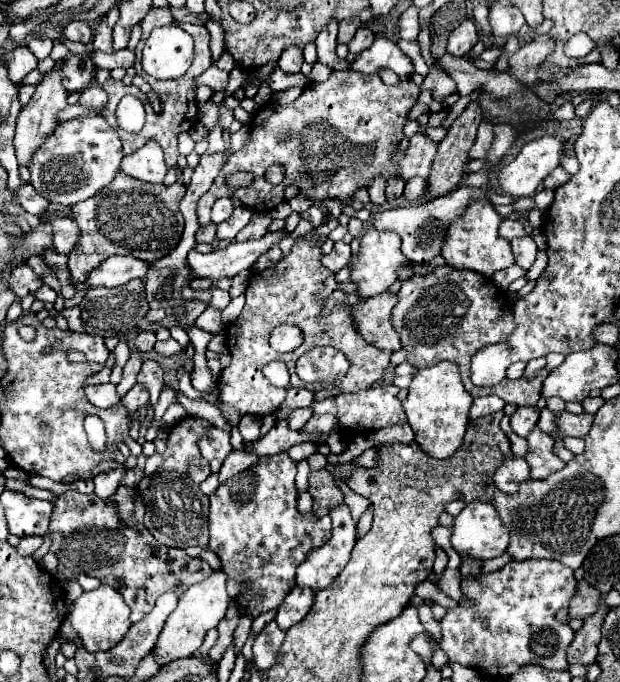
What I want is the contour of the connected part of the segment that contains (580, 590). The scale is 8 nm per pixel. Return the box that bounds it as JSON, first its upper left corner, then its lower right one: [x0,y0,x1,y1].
[568,580,600,620]

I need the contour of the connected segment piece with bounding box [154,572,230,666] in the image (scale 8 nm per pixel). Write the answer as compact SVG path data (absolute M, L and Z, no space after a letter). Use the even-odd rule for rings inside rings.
M214 572L210 578L190 586L178 600L178 606L176 610L170 614L170 618L166 620L162 632L160 632L160 638L154 646L154 652L156 652L156 664L164 666L172 660L178 660L178 658L188 658L192 656L206 636L206 632L210 628L216 628L218 622L226 616L226 610L228 610L228 604L230 604L230 598L226 594L226 576L222 572Z

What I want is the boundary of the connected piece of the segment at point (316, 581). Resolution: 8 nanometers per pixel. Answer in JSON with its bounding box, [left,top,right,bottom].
[296,506,356,590]

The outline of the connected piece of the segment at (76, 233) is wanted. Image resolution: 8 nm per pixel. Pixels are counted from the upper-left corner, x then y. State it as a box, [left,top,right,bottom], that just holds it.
[49,214,80,254]

